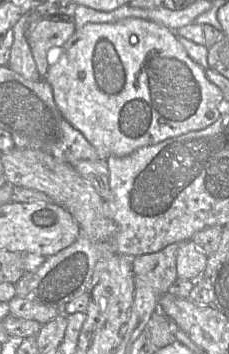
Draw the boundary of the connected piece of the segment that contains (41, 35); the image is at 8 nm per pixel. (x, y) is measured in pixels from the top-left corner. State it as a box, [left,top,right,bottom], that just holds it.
[27,18,75,79]

